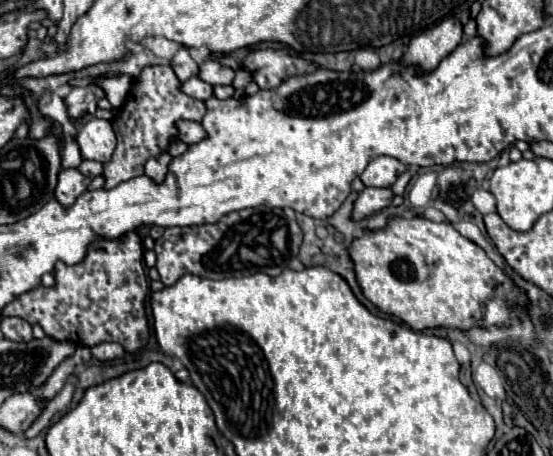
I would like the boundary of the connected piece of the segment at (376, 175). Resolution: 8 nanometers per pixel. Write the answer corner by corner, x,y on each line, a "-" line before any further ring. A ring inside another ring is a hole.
378,156
366,166
366,170
360,174
360,178
362,178
364,186
390,188
396,182
396,178
404,172
406,172
406,166
400,160
390,158
390,156

